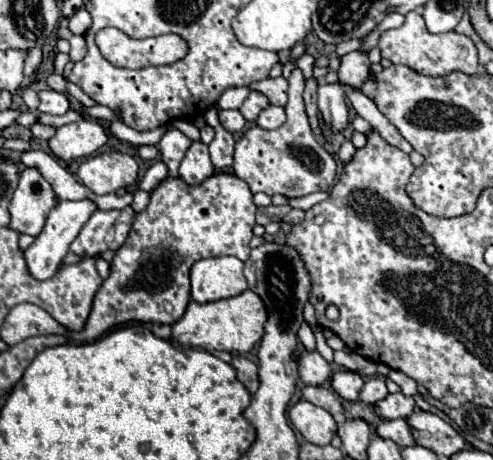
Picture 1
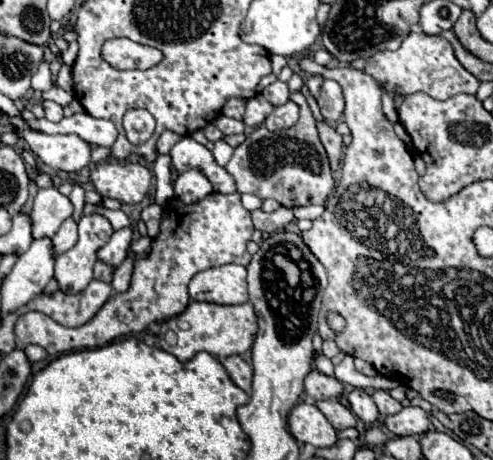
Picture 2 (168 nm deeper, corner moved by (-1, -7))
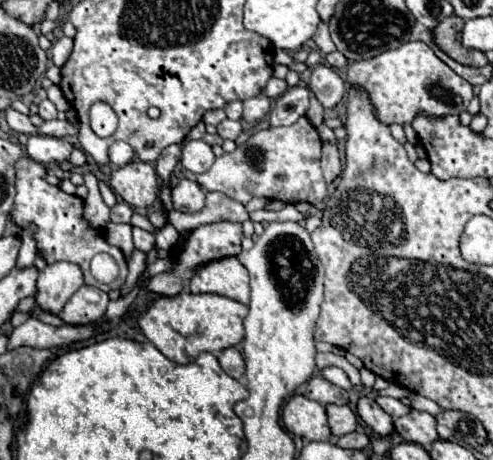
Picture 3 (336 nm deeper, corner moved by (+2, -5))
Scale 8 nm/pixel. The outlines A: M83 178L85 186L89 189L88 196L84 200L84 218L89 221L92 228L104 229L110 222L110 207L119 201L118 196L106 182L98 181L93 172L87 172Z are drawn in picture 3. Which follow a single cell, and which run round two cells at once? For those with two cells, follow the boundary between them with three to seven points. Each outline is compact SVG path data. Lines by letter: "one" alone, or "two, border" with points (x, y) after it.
A: two, border (98, 181), (99, 193), (109, 207)

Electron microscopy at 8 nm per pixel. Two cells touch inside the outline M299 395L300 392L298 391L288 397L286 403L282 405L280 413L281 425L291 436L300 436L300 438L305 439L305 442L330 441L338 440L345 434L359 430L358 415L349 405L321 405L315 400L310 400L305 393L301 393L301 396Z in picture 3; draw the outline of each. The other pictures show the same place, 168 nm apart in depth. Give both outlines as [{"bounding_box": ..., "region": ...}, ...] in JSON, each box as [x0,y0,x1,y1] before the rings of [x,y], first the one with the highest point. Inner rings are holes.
[{"bounding_box":[280,392,331,441],"region":[[[296,392],[286,399],[280,413],[281,425],[290,435],[308,441],[330,441],[331,430],[324,405]]]},{"bounding_box":[324,404,359,440],"region":[[[326,404],[324,408],[328,417],[332,440],[338,440],[345,434],[359,430],[358,415],[349,405]]]}]

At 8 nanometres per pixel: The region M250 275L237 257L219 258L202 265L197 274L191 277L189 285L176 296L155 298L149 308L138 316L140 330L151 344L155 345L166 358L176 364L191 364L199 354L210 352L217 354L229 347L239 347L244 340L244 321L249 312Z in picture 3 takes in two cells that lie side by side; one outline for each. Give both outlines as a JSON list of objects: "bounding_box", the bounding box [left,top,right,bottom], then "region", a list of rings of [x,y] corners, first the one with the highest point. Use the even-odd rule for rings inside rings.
[{"bounding_box":[187,256,250,304],"region":[[[233,256],[202,265],[191,277],[187,289],[192,294],[220,294],[241,304],[250,303],[250,275]]]},{"bounding_box":[138,288,248,364],"region":[[[184,288],[176,296],[155,298],[138,316],[140,330],[151,344],[176,364],[191,364],[199,354],[217,354],[229,347],[239,347],[244,340],[244,321],[248,305],[220,294],[192,294]]]}]

